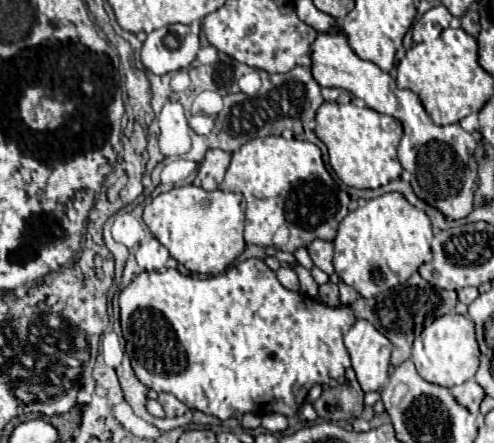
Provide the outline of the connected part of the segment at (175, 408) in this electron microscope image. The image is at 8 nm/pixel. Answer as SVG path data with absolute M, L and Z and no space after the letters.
M160 393L158 401L160 401L160 405L164 407L164 411L166 411L166 417L184 415L184 413L188 411L188 407L186 407L182 401L178 401L174 395L170 395L170 393Z

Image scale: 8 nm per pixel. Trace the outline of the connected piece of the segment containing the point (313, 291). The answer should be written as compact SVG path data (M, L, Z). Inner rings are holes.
M296 265L294 271L296 271L298 279L300 279L300 291L306 293L306 295L310 295L310 297L316 297L318 295L318 283L310 275L310 271L308 269L302 269L302 265Z

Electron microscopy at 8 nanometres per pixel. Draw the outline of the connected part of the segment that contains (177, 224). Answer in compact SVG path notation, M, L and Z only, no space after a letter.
M184 185L152 199L148 205L148 215L152 219L152 213L158 213L160 219L168 221L168 251L180 265L184 265L190 273L220 275L246 247L242 237L245 207L244 197L240 193L222 189L204 191L196 185Z

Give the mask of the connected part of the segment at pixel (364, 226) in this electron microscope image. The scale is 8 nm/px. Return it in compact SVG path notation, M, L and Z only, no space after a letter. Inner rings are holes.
M386 193L366 201L340 223L334 239L334 269L362 297L374 297L408 281L422 263L430 263L430 241L432 223L426 211L410 205L400 193Z

